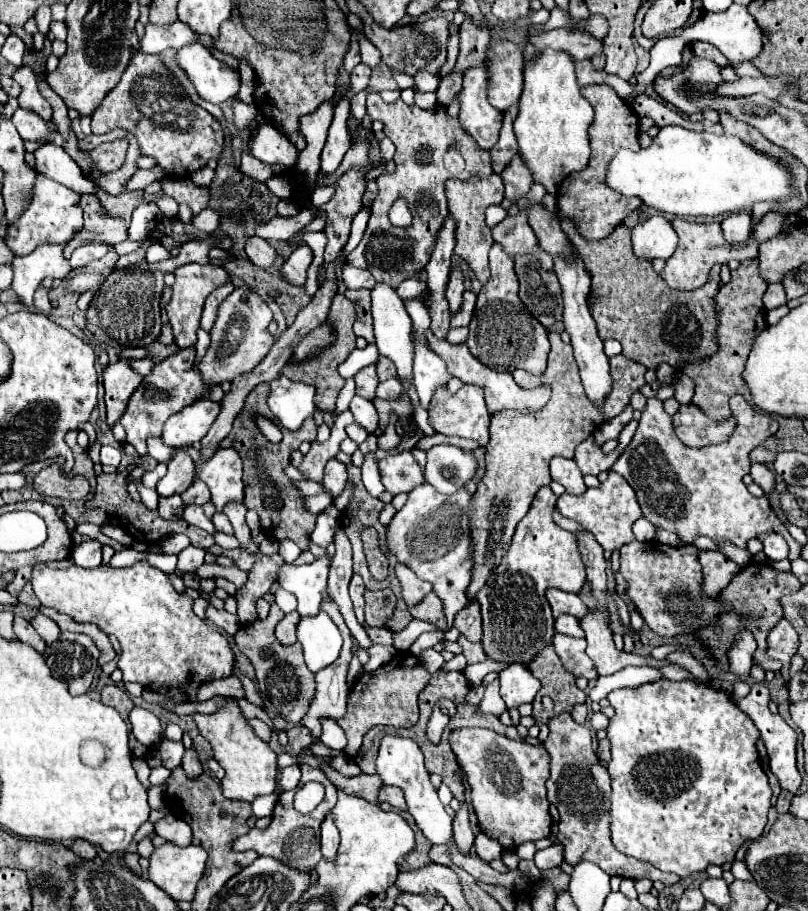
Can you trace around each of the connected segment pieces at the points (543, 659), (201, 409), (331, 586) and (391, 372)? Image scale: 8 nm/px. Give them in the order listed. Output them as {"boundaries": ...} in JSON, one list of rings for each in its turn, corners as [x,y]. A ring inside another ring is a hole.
{"boundaries":[[[[552,645],[548,649],[544,649],[530,663],[530,671],[534,675],[538,675],[538,679],[542,683],[542,689],[538,691],[538,695],[532,703],[534,705],[532,717],[536,721],[546,723],[546,719],[550,719],[552,715],[570,713],[576,703],[586,703],[586,693],[576,687],[576,677],[562,667]],[[542,697],[550,697],[554,701],[552,711],[542,709]]],[[[210,399],[206,401],[196,401],[164,423],[162,431],[162,443],[168,447],[184,447],[200,441],[210,425],[214,423],[216,415],[220,413],[220,405],[212,403]]],[[[338,529],[338,533],[336,533],[334,547],[336,547],[336,553],[334,553],[334,559],[332,559],[332,565],[330,565],[326,593],[340,607],[348,629],[352,631],[352,635],[356,635],[358,645],[360,647],[370,647],[372,641],[368,639],[364,627],[356,621],[354,609],[352,609],[352,601],[348,597],[348,583],[352,579],[352,547],[350,547],[350,541],[346,539],[342,529]]],[[[382,355],[378,357],[378,363],[376,363],[376,371],[378,371],[378,379],[380,381],[386,381],[390,377],[396,377],[396,367],[392,367],[392,361],[390,359],[384,359]]]]}

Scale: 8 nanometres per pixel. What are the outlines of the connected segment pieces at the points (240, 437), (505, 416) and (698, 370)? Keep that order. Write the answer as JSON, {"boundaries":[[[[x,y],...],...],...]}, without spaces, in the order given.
{"boundaries":[[[[268,383],[256,385],[256,387],[252,389],[252,393],[246,397],[246,405],[244,405],[242,413],[234,419],[234,427],[232,427],[230,435],[220,443],[220,447],[232,447],[232,449],[236,449],[236,451],[240,453],[240,457],[242,457],[242,461],[244,461],[244,489],[246,489],[244,505],[246,505],[248,509],[256,509],[256,511],[258,511],[260,525],[262,525],[264,533],[266,533],[268,537],[276,539],[276,541],[286,541],[286,539],[290,539],[290,541],[294,541],[302,551],[308,551],[308,539],[306,539],[306,535],[314,531],[316,515],[312,515],[312,513],[308,513],[308,511],[304,509],[304,505],[302,505],[302,495],[300,495],[300,491],[292,485],[292,481],[286,477],[284,467],[290,463],[290,453],[296,451],[296,449],[300,447],[300,443],[304,443],[304,441],[314,441],[314,439],[316,439],[316,423],[314,423],[314,419],[306,419],[306,421],[302,423],[302,429],[300,429],[300,431],[288,431],[288,429],[280,427],[282,433],[284,433],[284,439],[274,445],[274,443],[270,443],[264,435],[260,435],[260,429],[256,427],[256,423],[254,423],[254,419],[252,419],[254,413],[260,413],[260,415],[266,415],[268,419],[272,419],[272,423],[278,421],[278,419],[272,415],[272,411],[268,409],[266,399],[268,399]]],[[[550,333],[550,359],[544,375],[536,377],[526,371],[514,371],[514,379],[520,387],[532,389],[542,383],[552,387],[550,403],[536,411],[522,415],[518,411],[500,411],[492,415],[490,421],[490,443],[486,445],[486,475],[478,485],[478,491],[472,495],[472,583],[468,585],[468,601],[484,587],[486,579],[500,565],[502,555],[510,547],[510,539],[514,535],[516,525],[528,513],[530,503],[536,491],[544,485],[550,485],[550,469],[548,463],[552,457],[574,457],[574,449],[590,437],[604,421],[604,417],[616,417],[630,403],[632,391],[638,391],[646,385],[644,373],[646,367],[624,357],[616,355],[610,359],[614,387],[606,397],[604,411],[594,407],[584,395],[578,365],[572,355],[572,347],[560,341],[558,333]]],[[[758,259],[742,261],[736,271],[732,271],[730,283],[722,285],[716,295],[716,305],[720,309],[720,325],[718,325],[718,353],[706,361],[706,365],[688,365],[682,371],[694,379],[696,393],[694,403],[714,421],[724,421],[730,417],[728,399],[732,395],[742,395],[746,401],[752,399],[748,385],[742,379],[742,371],[750,353],[750,347],[754,339],[760,335],[760,331],[768,325],[766,323],[766,309],[762,305],[762,295],[766,291],[768,283],[758,273]]]]}

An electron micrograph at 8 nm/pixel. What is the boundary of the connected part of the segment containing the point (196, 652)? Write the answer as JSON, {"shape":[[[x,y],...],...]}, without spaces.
{"shape":[[[140,561],[126,569],[114,569],[110,565],[100,565],[96,569],[84,569],[76,565],[70,569],[52,569],[46,565],[34,565],[30,583],[44,607],[56,609],[58,613],[72,617],[76,623],[92,623],[106,635],[116,635],[122,647],[118,669],[124,673],[124,683],[136,681],[144,685],[144,689],[162,693],[180,705],[186,701],[196,701],[196,693],[206,681],[226,679],[234,671],[236,657],[228,639],[210,623],[196,617],[192,611],[194,599],[186,593],[176,593],[168,581],[168,575],[148,565],[148,561]]]}

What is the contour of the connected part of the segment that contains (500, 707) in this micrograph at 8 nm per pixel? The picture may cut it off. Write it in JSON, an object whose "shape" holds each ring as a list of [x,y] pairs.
{"shape":[[[492,681],[486,685],[484,697],[478,707],[482,713],[496,716],[500,716],[507,709],[500,693],[498,693],[498,681]]]}

